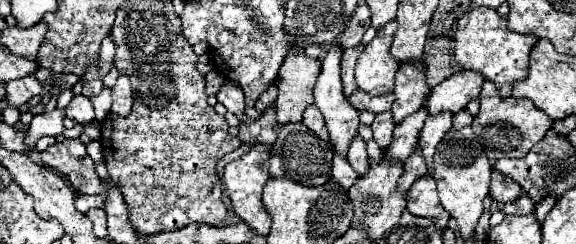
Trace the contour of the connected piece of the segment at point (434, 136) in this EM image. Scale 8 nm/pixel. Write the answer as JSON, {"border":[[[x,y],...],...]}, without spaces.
{"border":[[[441,113],[437,117],[427,117],[425,127],[421,129],[421,137],[419,137],[419,147],[421,147],[421,155],[429,167],[429,175],[431,175],[431,165],[433,165],[433,153],[437,143],[443,139],[443,135],[451,129],[451,113]]]}

